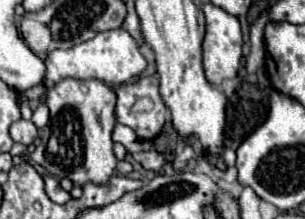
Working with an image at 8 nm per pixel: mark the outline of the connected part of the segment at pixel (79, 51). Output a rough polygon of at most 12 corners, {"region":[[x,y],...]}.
{"region":[[118,28],[46,56],[40,100],[64,78],[118,86],[146,68]]}

